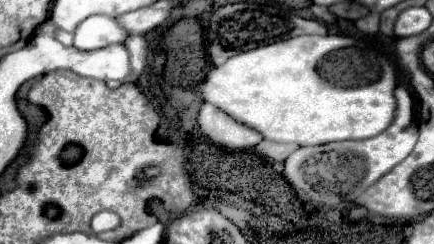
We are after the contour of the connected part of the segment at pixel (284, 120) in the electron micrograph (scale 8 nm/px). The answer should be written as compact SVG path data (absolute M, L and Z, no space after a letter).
M301 35L255 47L213 67L199 93L235 121L257 129L263 139L295 145L323 145L331 141L369 139L389 127L395 113L395 67L375 43L345 35Z

